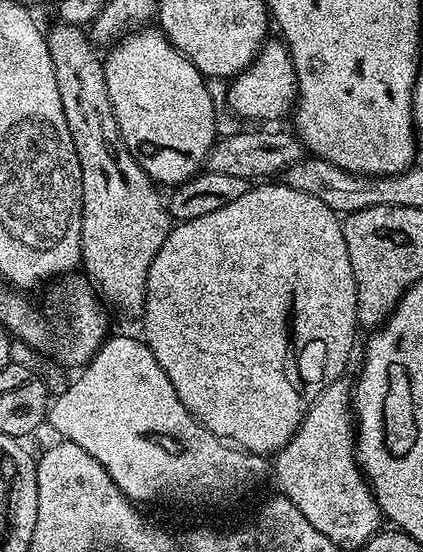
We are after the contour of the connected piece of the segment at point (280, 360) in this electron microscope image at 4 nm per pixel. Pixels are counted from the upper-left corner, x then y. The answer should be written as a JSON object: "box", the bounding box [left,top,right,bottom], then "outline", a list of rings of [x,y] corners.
{"box":[143,183,359,455],"outline":[[[261,183],[258,187],[250,187],[239,199],[219,207],[215,211],[207,211],[207,215],[199,215],[199,219],[191,219],[174,224],[170,228],[163,247],[155,255],[151,263],[151,271],[147,271],[147,287],[145,288],[145,334],[143,340],[149,350],[159,359],[159,367],[171,379],[171,387],[175,387],[175,395],[191,411],[191,415],[203,427],[207,427],[216,437],[226,443],[232,443],[247,453],[273,455],[282,449],[295,435],[299,423],[303,423],[303,415],[315,403],[315,399],[332,381],[338,380],[353,353],[353,344],[357,341],[359,326],[357,323],[357,292],[355,291],[355,275],[351,271],[351,259],[347,255],[345,231],[338,214],[326,207],[315,195],[307,195],[303,191],[295,191],[291,186],[278,183]]]}

